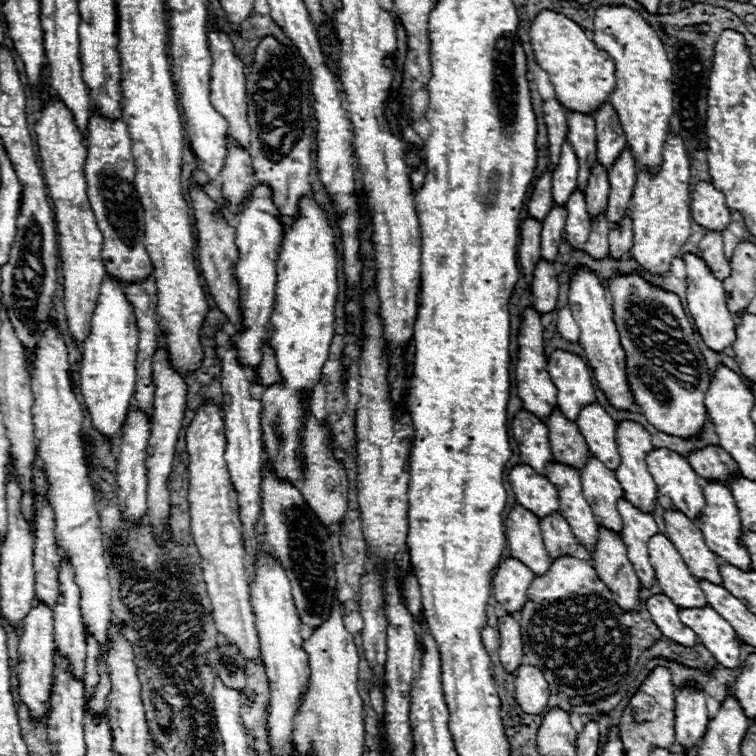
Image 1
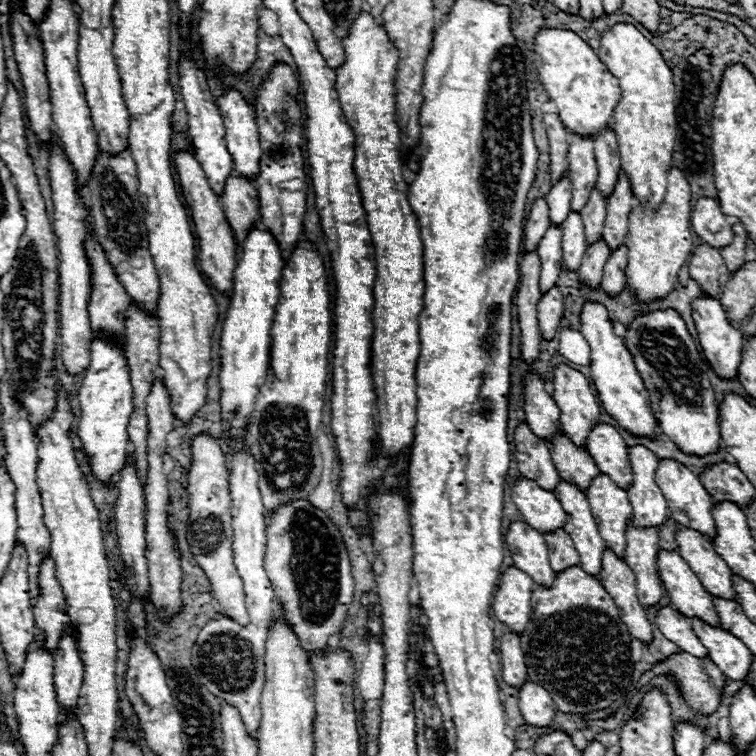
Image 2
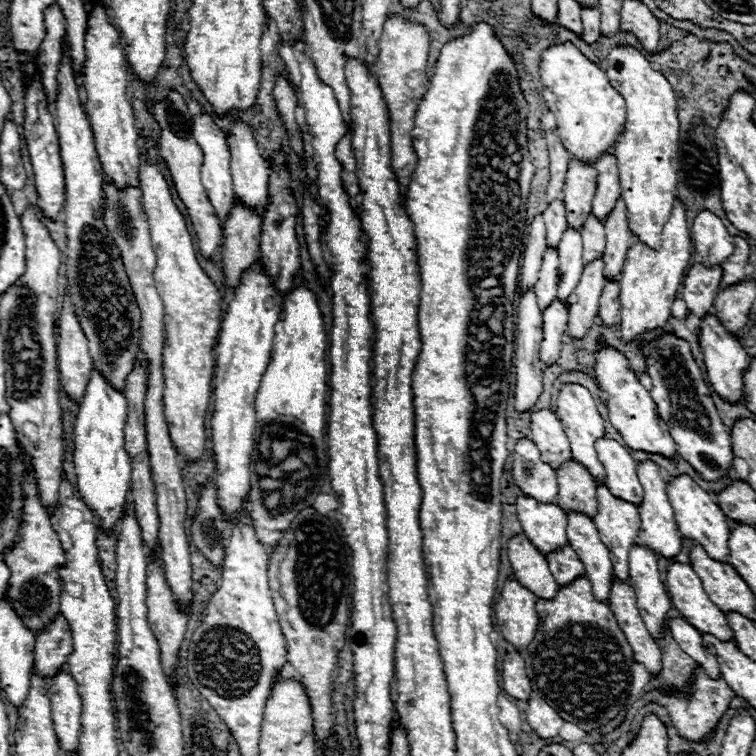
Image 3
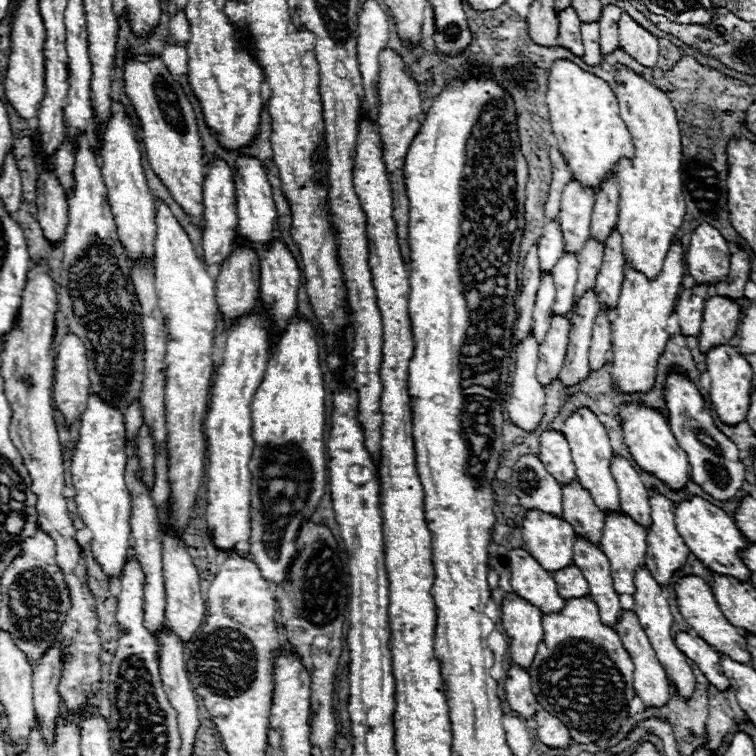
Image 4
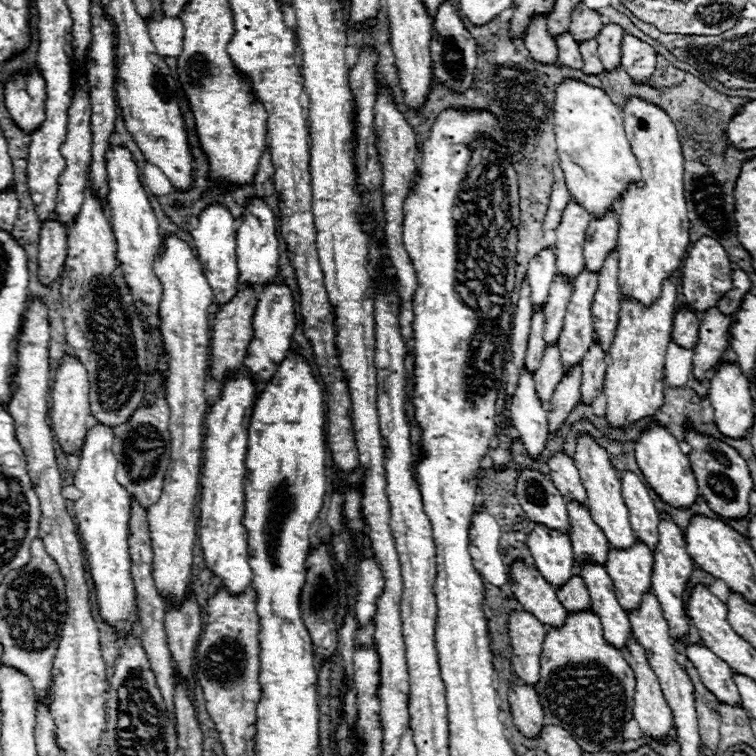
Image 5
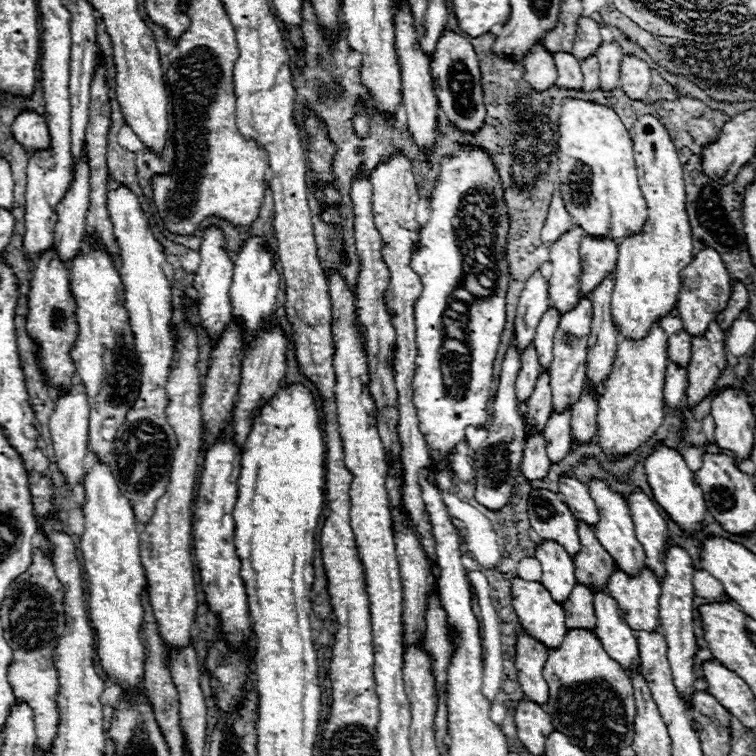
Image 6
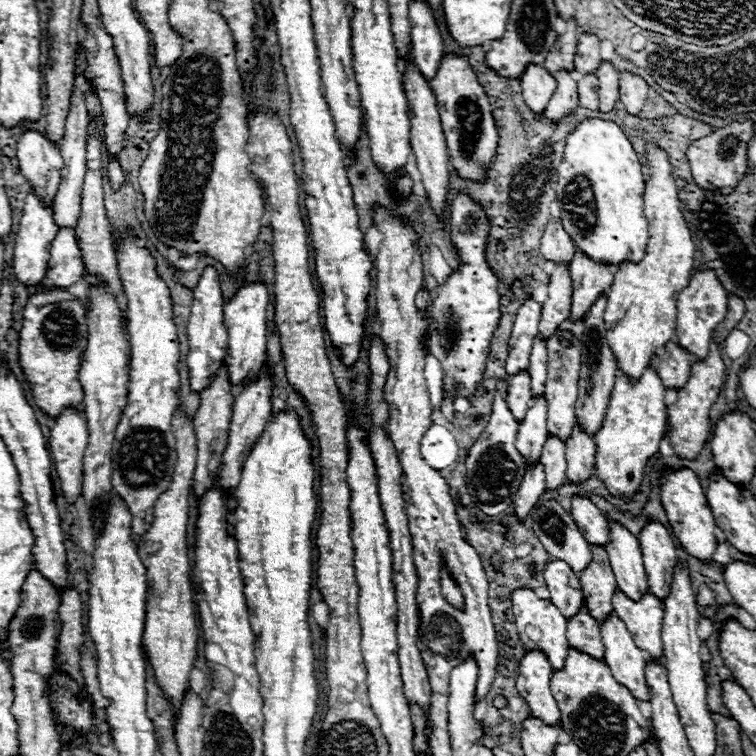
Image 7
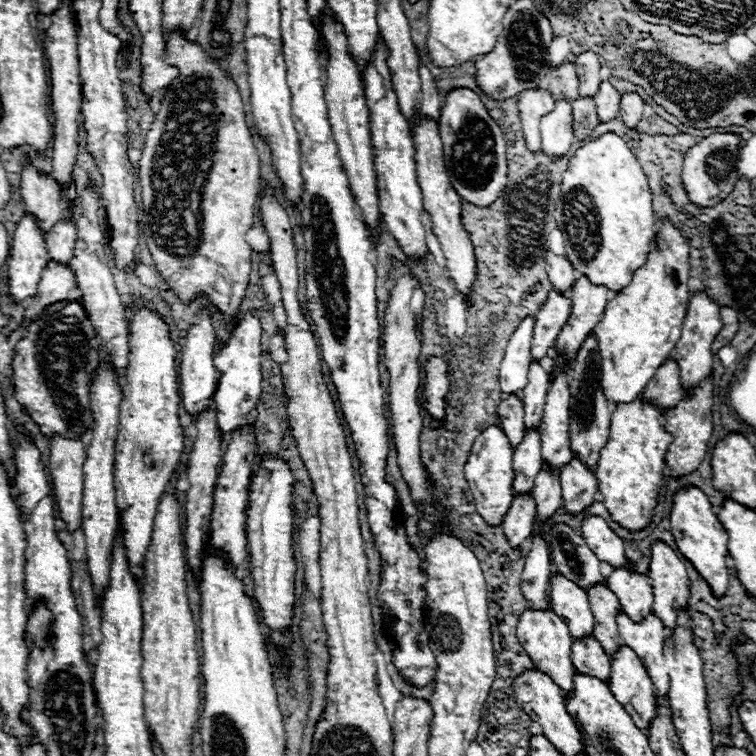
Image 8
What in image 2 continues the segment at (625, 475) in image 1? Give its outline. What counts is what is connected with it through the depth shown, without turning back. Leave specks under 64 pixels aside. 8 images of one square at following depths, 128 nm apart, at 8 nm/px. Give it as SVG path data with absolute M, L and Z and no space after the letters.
M642 444L628 448L628 458L632 464L632 488L626 490L632 504L634 522L638 526L658 528L668 518L666 498L658 484L654 482L654 472L658 468L658 456Z

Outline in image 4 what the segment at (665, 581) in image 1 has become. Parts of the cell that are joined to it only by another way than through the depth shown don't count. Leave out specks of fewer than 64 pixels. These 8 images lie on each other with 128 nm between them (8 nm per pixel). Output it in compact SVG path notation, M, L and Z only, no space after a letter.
M690 574L690 576L678 578L678 580L674 582L674 592L676 592L676 604L678 604L680 614L684 616L684 620L694 628L694 632L696 632L700 638L708 640L708 644L712 644L712 648L716 648L718 652L728 654L728 656L730 656L732 660L736 660L736 662L744 662L744 664L750 662L750 654L748 654L748 650L746 650L746 638L740 634L740 630L738 630L736 626L732 626L732 624L724 618L720 606L718 606L716 600L714 600L714 594L712 594L710 586L708 586L700 576Z

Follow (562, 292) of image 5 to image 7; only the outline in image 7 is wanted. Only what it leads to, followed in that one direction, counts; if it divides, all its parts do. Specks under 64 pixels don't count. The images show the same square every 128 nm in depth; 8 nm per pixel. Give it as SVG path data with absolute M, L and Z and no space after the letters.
M536 336L532 352L530 352L530 378L532 378L532 394L540 396L544 394L544 386L546 386L546 360L548 360L548 350L546 350L546 340L542 340L542 336Z

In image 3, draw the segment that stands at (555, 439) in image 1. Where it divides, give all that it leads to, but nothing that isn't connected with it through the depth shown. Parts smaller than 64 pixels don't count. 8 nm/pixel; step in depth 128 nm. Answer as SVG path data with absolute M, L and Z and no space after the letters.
M574 458L564 462L564 466L556 470L556 476L558 476L558 496L560 496L558 506L564 508L566 512L578 510L594 518L598 512L594 476Z

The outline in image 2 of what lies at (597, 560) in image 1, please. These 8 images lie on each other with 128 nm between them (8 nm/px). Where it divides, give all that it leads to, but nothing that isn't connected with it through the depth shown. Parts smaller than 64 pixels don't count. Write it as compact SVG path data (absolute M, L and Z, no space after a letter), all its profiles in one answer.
M606 548L598 578L602 586L608 590L608 594L612 596L612 600L616 602L620 618L628 626L628 632L634 638L648 642L652 638L652 628L646 618L644 606L638 602L636 576L626 564L626 560L618 558L610 548Z

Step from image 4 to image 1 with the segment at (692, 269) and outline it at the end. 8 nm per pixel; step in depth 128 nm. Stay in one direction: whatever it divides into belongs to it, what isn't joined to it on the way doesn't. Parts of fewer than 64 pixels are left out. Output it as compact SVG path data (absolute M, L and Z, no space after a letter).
M698 182L692 188L692 218L706 230L724 230L730 224L724 194L710 182Z

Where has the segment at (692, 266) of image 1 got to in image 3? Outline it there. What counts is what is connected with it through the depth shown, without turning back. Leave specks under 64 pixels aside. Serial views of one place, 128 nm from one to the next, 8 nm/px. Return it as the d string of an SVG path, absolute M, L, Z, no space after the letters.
M706 314L702 318L702 324L700 324L700 348L702 348L702 354L704 354L704 366L706 366L708 382L712 384L712 388L722 398L726 398L730 402L736 402L742 396L742 390L744 390L742 374L750 364L750 356L746 354L746 350L738 342L738 338L734 334L730 334L728 330L724 330L724 326L720 324L720 320L714 314Z

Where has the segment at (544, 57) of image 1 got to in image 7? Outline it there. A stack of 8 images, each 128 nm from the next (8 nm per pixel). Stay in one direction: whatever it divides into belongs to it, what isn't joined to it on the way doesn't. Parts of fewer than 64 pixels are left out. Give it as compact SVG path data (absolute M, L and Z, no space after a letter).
M586 118L574 126L566 138L564 160L558 168L556 198L560 200L560 218L564 230L576 242L576 250L582 250L596 262L620 264L620 262L640 262L648 240L648 220L644 214L644 180L642 180L640 156L632 148L630 140L624 136L622 128L612 120Z

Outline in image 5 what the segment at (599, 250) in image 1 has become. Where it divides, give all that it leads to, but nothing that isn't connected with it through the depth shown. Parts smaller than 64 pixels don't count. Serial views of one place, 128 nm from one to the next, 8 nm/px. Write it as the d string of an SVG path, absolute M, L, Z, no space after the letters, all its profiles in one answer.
M576 364L562 376L560 384L554 388L552 398L546 404L548 410L548 428L556 432L558 426L566 420L574 404L580 400L580 382L582 382L582 366Z

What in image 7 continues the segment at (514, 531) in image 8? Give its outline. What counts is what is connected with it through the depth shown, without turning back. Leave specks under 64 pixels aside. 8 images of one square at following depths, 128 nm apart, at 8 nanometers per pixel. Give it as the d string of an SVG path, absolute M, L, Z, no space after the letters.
M538 460L524 472L524 480L514 496L514 512L518 518L526 518L530 508L538 502L540 494L546 490L546 474L544 464Z

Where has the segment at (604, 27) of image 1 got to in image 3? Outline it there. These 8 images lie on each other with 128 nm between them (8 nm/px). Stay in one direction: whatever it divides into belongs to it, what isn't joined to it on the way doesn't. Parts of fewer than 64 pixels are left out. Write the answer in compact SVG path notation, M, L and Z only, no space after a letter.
M616 44L608 58L600 62L610 84L626 100L624 132L616 142L616 160L620 170L622 198L626 202L628 226L650 248L658 248L664 224L670 218L676 200L678 172L678 114L676 94L666 76L652 68L646 56L626 44Z

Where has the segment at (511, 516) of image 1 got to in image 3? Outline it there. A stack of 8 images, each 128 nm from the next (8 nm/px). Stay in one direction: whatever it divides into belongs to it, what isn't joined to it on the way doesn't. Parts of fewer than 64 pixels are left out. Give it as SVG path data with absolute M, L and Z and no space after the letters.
M516 534L508 540L508 558L516 580L532 590L538 598L552 598L558 592L558 584L548 568L548 560L524 534Z

